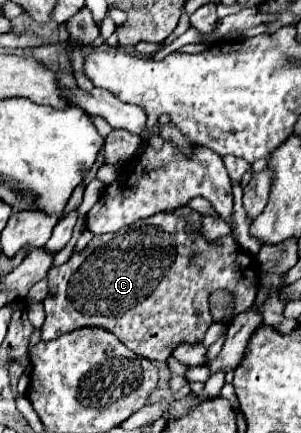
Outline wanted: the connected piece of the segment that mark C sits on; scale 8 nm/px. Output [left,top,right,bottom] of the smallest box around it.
[41,206,259,360]

